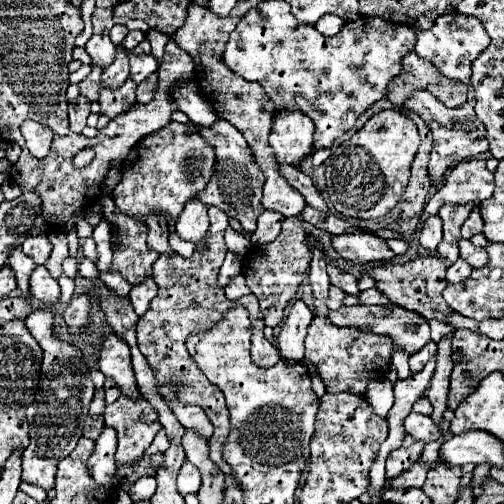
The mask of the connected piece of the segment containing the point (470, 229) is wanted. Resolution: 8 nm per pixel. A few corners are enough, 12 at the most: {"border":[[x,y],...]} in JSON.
{"border":[[475,206],[461,226],[463,238],[483,230],[479,208]]}

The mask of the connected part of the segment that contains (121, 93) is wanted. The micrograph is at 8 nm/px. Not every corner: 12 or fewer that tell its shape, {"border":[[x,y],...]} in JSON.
{"border":[[137,84],[101,88],[101,114],[115,118],[135,102]]}

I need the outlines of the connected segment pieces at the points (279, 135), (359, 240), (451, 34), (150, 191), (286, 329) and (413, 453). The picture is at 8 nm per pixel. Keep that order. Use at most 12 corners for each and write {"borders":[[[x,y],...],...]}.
{"borders":[[[297,108],[275,114],[269,144],[279,164],[313,152],[315,124]],[[369,232],[333,236],[333,248],[355,264],[387,262],[395,252]],[[439,16],[415,52],[445,78],[471,86],[471,62],[489,44],[483,24]],[[169,122],[121,162],[119,212],[163,216],[213,176],[213,146],[193,122]],[[297,300],[281,326],[277,348],[285,360],[303,360],[313,312]],[[423,442],[397,448],[387,458],[387,478],[421,458]]]}

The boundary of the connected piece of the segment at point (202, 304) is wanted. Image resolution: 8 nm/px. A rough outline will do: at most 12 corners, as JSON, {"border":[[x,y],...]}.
{"border":[[209,208],[205,250],[159,256],[159,292],[137,322],[165,400],[193,404],[185,340],[235,306],[217,284],[225,212]]}

